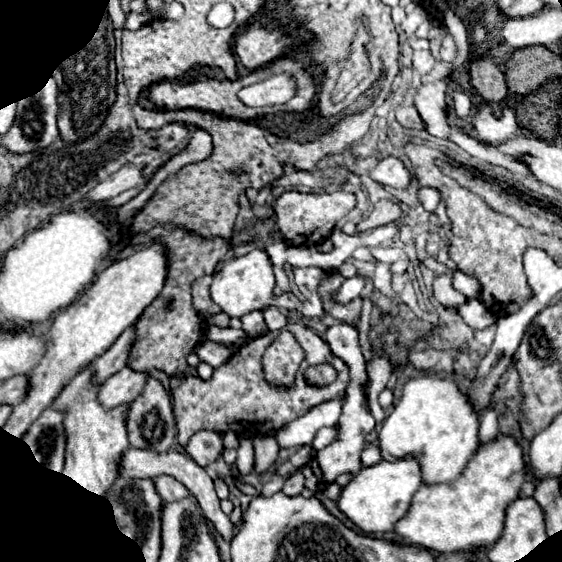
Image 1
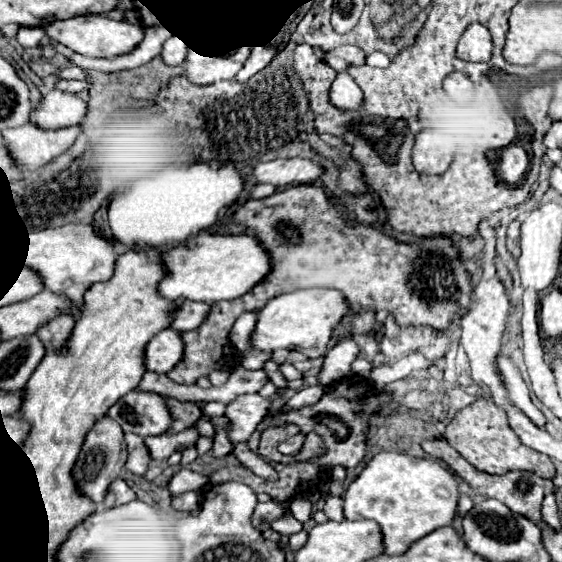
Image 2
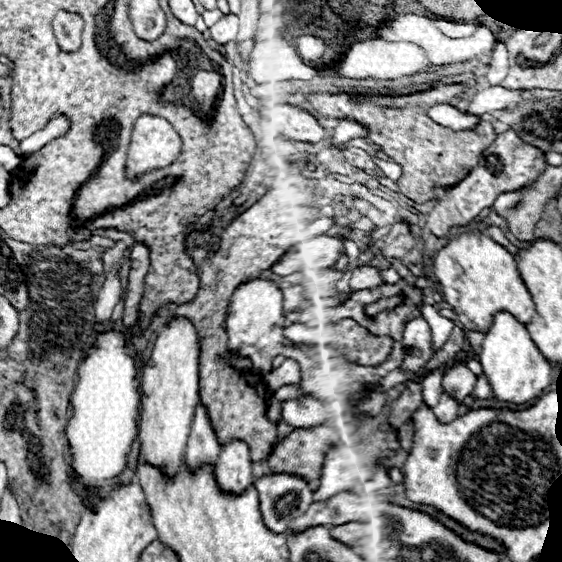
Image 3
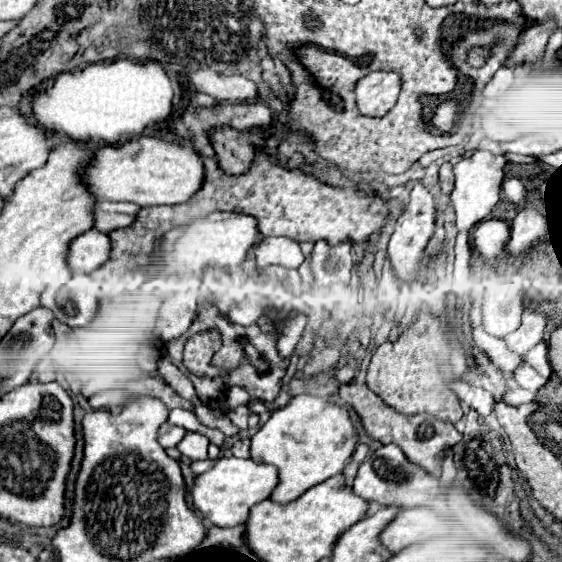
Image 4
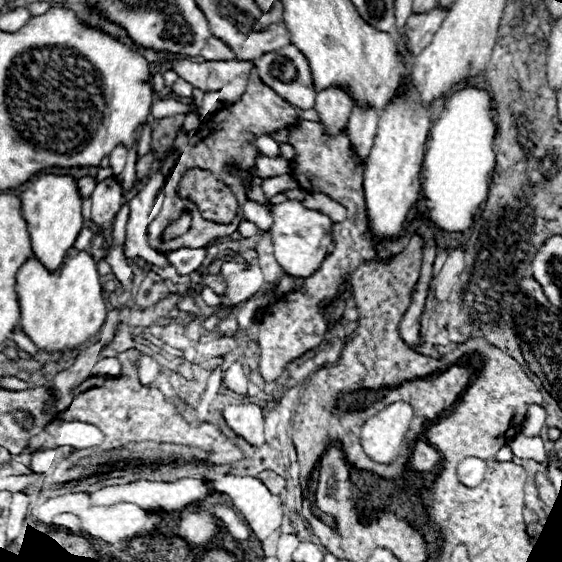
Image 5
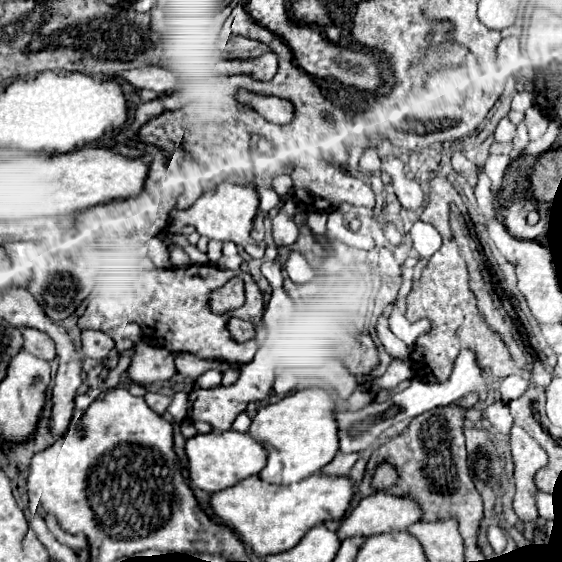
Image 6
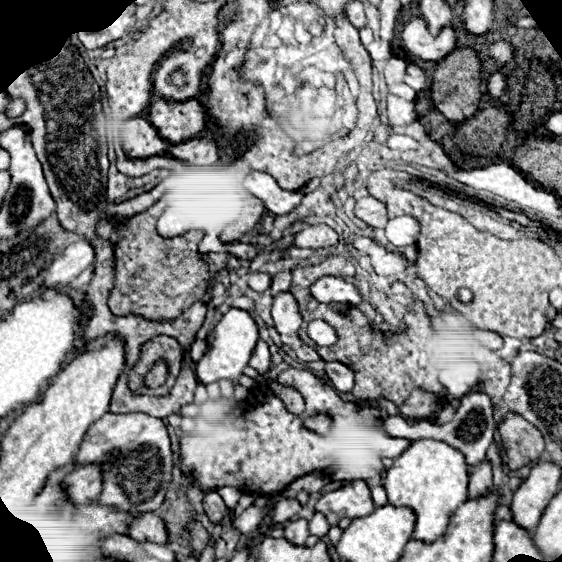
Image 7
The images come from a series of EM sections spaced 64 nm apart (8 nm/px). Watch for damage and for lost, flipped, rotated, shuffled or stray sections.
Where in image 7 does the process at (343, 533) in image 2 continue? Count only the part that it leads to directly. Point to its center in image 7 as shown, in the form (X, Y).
(373, 545)

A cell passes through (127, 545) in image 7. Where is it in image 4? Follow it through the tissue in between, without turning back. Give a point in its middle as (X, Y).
(18, 457)

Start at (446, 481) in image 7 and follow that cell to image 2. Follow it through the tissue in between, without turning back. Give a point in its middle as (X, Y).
(405, 493)

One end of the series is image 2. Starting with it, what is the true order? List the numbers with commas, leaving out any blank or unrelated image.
2, 4, 3, 5, 1, 6, 7

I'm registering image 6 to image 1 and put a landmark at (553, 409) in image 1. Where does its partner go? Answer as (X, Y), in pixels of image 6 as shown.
(410, 481)

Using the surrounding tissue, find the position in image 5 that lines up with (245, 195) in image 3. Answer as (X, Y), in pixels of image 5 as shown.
(304, 374)

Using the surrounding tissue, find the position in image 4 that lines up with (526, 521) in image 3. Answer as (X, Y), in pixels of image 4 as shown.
(87, 533)

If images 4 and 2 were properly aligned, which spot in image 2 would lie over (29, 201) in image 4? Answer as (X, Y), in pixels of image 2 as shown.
(94, 310)

